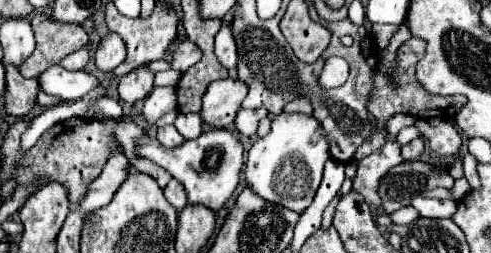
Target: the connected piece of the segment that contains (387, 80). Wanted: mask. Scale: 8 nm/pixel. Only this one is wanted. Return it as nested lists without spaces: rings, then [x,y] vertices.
[[[411,38],[405,44],[401,44],[401,48],[397,50],[397,64],[393,68],[391,74],[381,74],[375,72],[373,76],[373,96],[369,96],[369,112],[375,116],[377,131],[371,140],[365,141],[356,151],[354,159],[356,162],[362,160],[365,156],[379,151],[386,142],[384,127],[387,118],[391,118],[397,112],[407,112],[419,120],[431,120],[431,118],[439,118],[439,120],[451,120],[463,106],[465,106],[465,96],[439,96],[439,94],[429,94],[425,92],[425,88],[421,88],[421,84],[417,84],[417,76],[415,76],[415,66],[417,60],[421,60],[421,56],[425,54],[425,42],[421,38]]]

